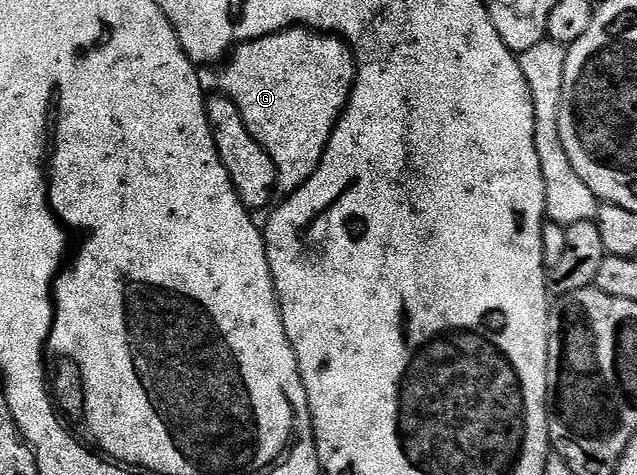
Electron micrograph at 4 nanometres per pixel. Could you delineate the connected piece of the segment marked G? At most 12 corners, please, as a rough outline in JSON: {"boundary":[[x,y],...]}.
{"boundary":[[286,27],[240,43],[205,83],[276,167],[321,165],[351,99],[346,39]]}

